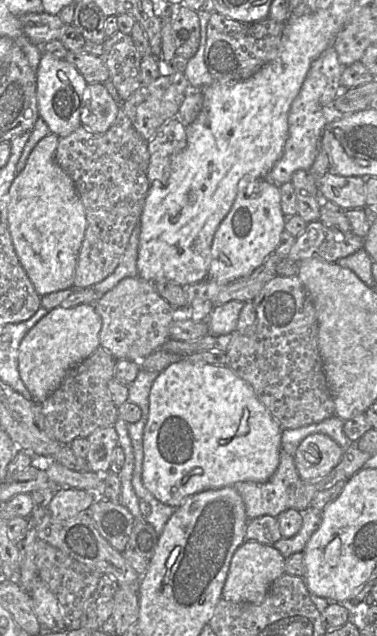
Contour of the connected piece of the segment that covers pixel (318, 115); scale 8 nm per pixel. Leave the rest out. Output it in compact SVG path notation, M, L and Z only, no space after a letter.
M333 45L329 46L311 64L308 74L302 87L292 102L288 114L288 137L284 146L281 158L268 172L266 180L282 185L290 182L292 175L297 170L307 170L311 168L320 148L320 140L325 126L341 116L335 109L334 102L343 87L341 85L341 75L343 68L338 59L338 54Z

